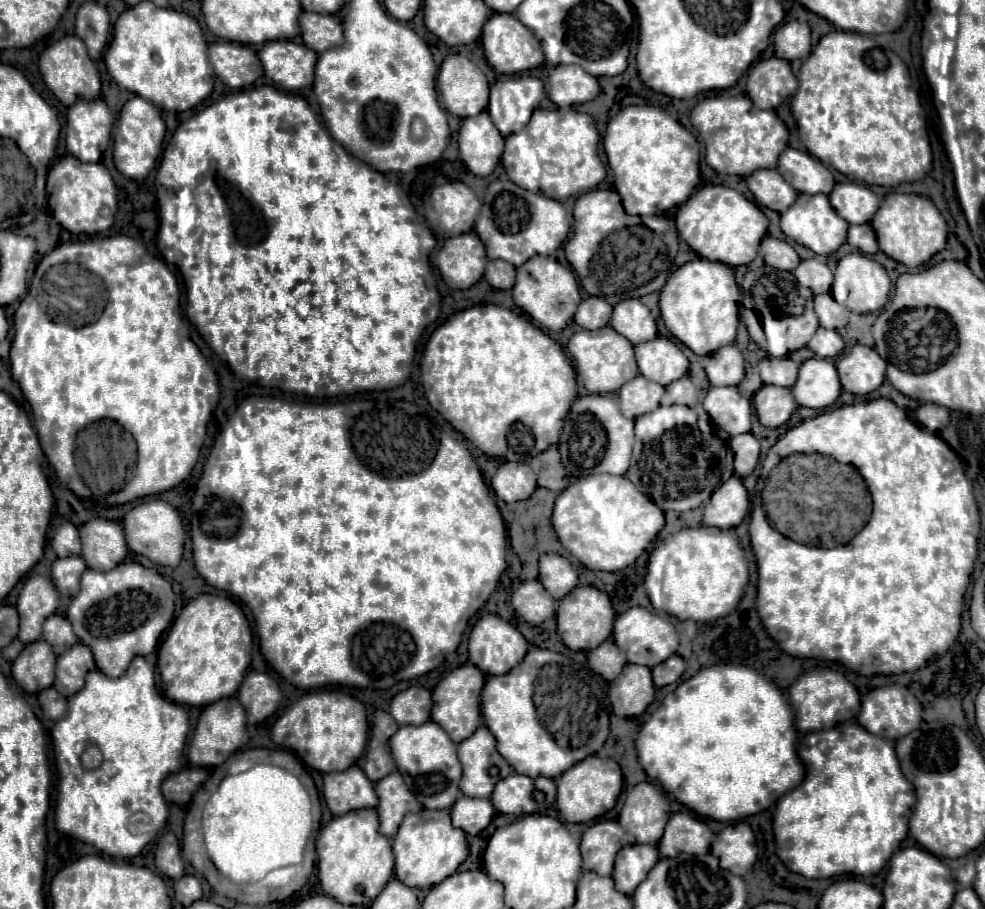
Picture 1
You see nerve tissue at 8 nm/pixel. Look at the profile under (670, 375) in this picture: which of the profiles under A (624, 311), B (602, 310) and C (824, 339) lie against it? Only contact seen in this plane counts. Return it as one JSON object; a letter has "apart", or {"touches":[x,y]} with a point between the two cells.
{"A":{"touches":[647,340]},"B":"apart","C":"apart"}

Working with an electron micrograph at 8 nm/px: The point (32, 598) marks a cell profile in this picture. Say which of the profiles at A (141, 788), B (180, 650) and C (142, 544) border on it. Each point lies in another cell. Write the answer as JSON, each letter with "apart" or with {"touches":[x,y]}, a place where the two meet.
{"A":"apart","B":"apart","C":"apart"}

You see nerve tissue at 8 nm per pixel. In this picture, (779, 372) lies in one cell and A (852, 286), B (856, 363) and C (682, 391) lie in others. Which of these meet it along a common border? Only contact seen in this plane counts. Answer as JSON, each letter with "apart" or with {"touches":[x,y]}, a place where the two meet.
{"A":"apart","B":"apart","C":"apart"}

